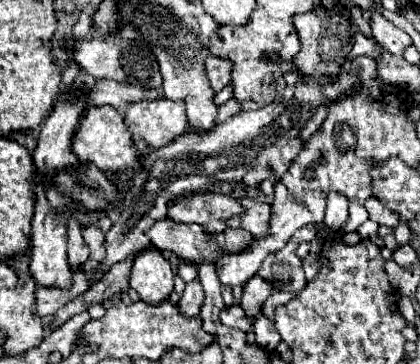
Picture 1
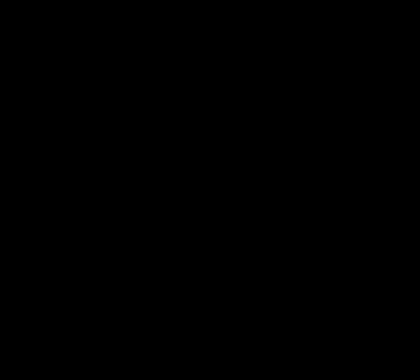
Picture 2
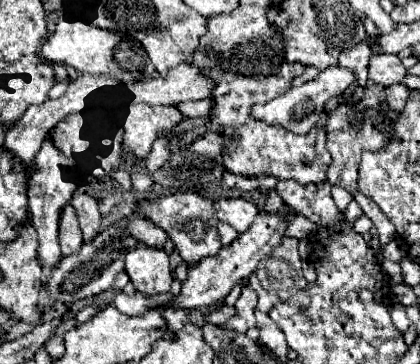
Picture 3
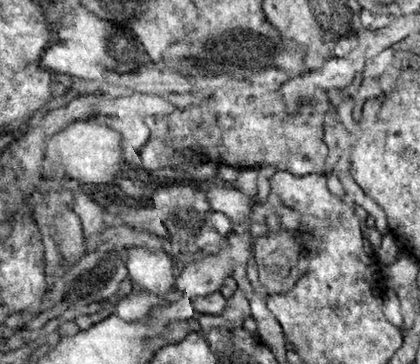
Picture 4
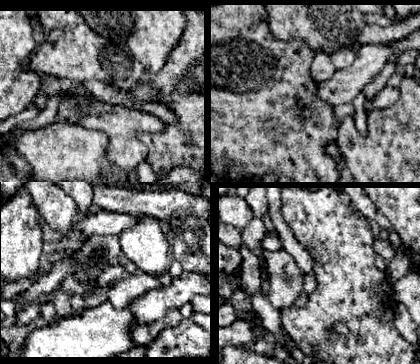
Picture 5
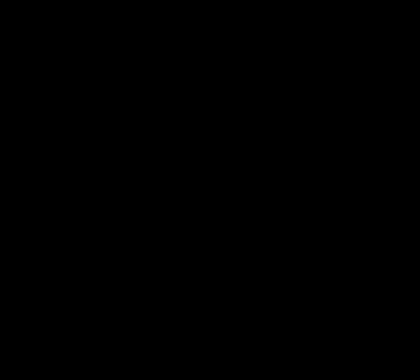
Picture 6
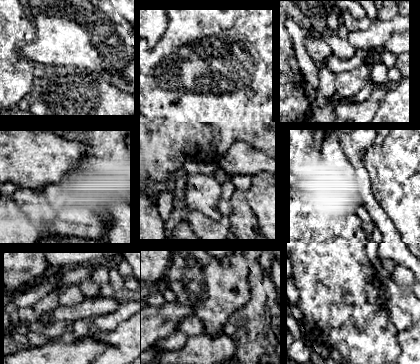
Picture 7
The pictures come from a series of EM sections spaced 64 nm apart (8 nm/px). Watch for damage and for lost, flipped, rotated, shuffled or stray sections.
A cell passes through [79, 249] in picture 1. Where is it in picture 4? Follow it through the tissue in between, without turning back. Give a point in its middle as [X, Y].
[69, 228]

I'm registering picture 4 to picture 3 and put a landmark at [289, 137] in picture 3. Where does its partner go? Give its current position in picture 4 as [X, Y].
[285, 129]

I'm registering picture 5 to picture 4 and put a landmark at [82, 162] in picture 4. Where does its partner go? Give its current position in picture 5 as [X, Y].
[72, 164]

